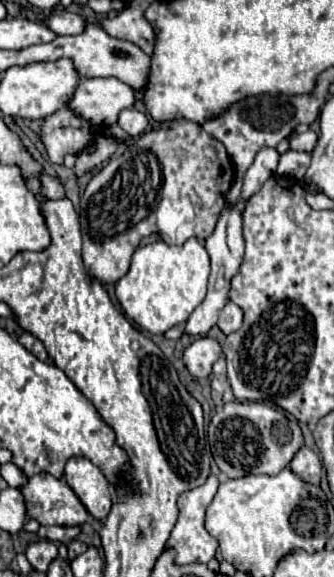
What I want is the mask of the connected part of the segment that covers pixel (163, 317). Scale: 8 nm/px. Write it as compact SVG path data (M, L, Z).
M189 238L181 246L169 246L163 240L139 246L131 258L129 272L115 284L115 296L123 312L151 334L163 334L175 324L183 324L191 310L203 302L211 272L204 242Z

